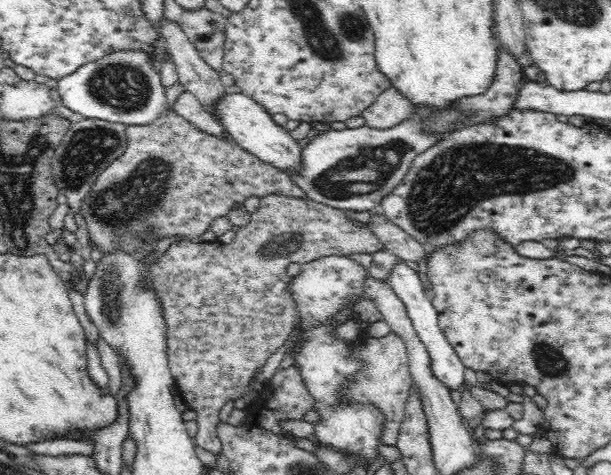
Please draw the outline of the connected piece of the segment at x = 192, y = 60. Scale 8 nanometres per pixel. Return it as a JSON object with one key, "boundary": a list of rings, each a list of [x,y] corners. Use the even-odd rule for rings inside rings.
{"boundary":[[[162,20],[160,29],[162,29],[166,56],[172,60],[172,68],[174,68],[174,76],[176,76],[178,84],[182,88],[186,88],[188,92],[191,92],[199,102],[200,108],[218,121],[220,119],[218,102],[224,96],[224,85],[220,82],[218,74],[196,54],[192,44],[186,40],[186,37],[171,22]]]}

